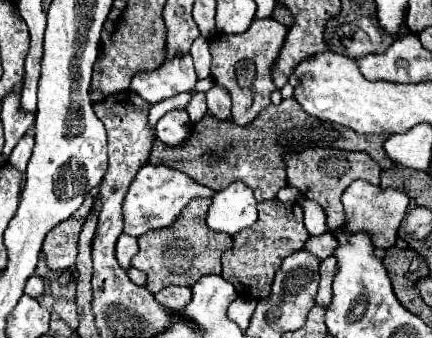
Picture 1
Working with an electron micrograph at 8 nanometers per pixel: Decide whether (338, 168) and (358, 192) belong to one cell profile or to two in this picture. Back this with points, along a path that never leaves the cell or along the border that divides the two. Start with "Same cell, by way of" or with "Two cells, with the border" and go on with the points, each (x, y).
Two cells, with the border (343, 227), (345, 214), (340, 198), (345, 189), (350, 187), (353, 181), (356, 180), (380, 185)

